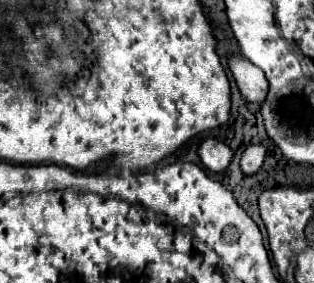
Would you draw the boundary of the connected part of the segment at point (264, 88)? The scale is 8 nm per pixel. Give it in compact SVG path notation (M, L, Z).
M230 58L230 70L234 74L234 80L242 92L242 96L248 102L262 104L268 94L268 80L260 68L252 66L244 58Z

